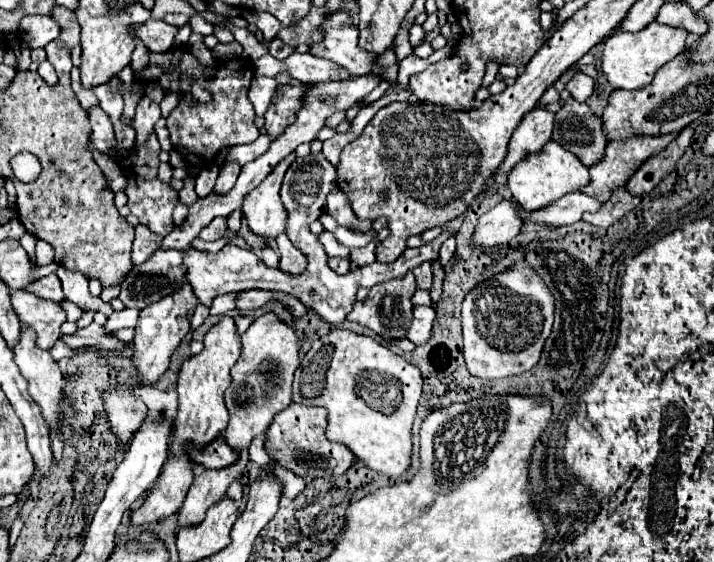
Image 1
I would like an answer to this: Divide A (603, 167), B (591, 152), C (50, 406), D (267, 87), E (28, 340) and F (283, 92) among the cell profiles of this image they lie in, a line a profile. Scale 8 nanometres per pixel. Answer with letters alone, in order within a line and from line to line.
A
B
C E
D
F

